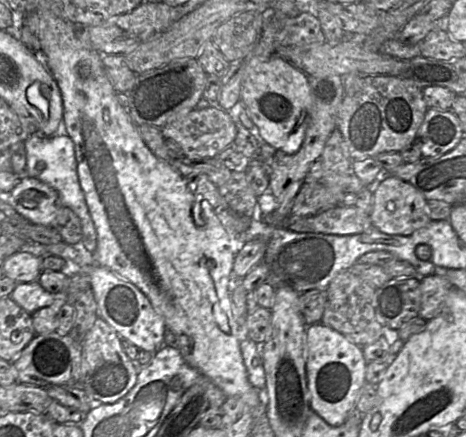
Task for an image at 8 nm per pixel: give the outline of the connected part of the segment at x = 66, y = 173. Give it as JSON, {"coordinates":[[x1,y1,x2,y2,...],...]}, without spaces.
{"coordinates":[[39,131,34,132,24,141,27,157,26,170,19,177,34,177,52,187,58,193,63,207,70,208,80,219,82,228,82,245,94,254,97,248,97,232,90,216,84,192,77,174,75,147,72,139,66,135,46,136]]}

